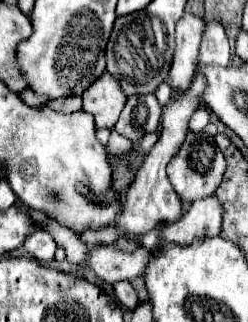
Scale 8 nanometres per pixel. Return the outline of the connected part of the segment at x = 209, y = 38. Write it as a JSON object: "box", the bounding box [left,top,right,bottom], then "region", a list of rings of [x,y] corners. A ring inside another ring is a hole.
{"box":[199,21,231,65],"region":[[[217,21],[207,23],[201,51],[199,51],[199,65],[217,63],[217,65],[231,65],[231,48],[223,25]]]}

